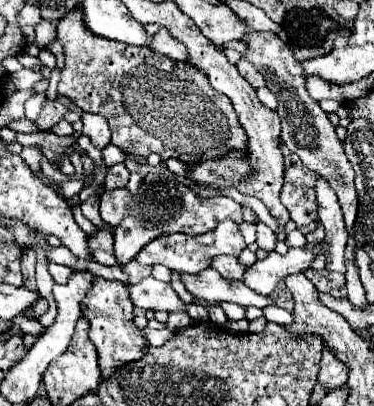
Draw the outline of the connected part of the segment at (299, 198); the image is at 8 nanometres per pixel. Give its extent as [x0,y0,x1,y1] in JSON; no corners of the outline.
[279,143,317,235]

